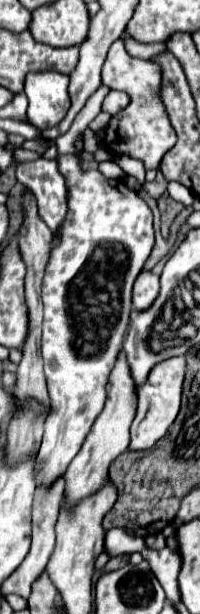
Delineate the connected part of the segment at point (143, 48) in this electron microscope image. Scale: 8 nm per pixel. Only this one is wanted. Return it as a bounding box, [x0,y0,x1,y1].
[124,37,167,59]

